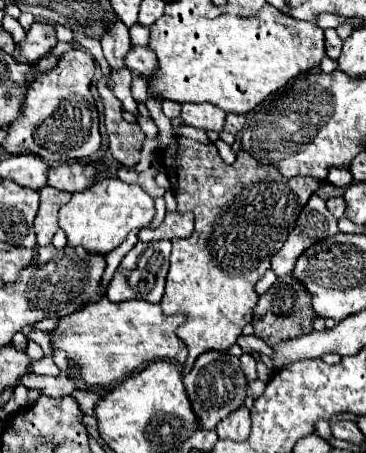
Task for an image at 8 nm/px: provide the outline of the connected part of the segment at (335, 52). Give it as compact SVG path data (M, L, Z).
M325 29L325 53L329 59L337 59L341 53L341 45L343 41L339 39L339 35L335 33L335 29Z

